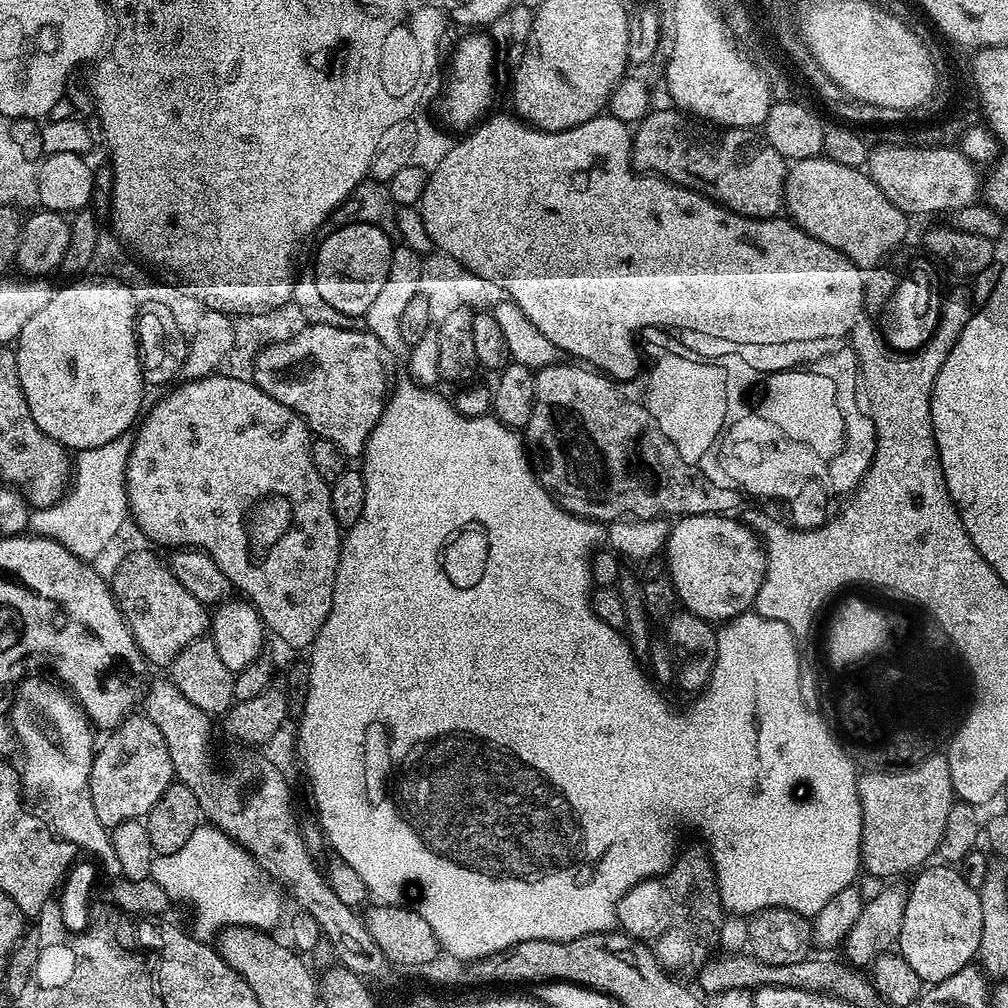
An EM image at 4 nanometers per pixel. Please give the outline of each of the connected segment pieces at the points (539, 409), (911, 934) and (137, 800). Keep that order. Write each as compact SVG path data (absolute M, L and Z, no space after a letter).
M564 362L557 363L549 368L541 368L536 372L536 401L534 410L530 414L530 422L526 429L526 451L530 457L530 463L533 472L536 473L536 479L540 485L552 495L560 507L565 508L567 512L573 512L575 516L582 516L586 520L597 522L611 522L621 518L635 518L638 520L654 519L663 517L668 512L673 512L673 517L682 516L714 516L717 514L735 513L735 508L739 506L741 493L735 487L727 486L723 488L720 484L715 484L712 480L707 480L704 476L699 476L693 465L687 464L678 454L676 447L660 433L656 423L652 421L652 416L648 413L647 407L643 403L635 404L634 401L626 398L625 394L618 390L617 381L593 370L588 366L576 366L580 368L571 368Z
M947 863L925 866L915 873L914 879L916 881L911 881L908 890L906 918L902 918L898 952L906 958L910 970L918 974L920 981L931 986L950 978L950 974L958 974L962 966L977 959L982 938L982 902L979 891L964 881L964 873Z
M129 714L105 736L108 737L104 745L95 749L92 758L88 789L98 822L111 830L127 820L147 817L154 802L158 802L174 782L174 773L166 738L162 738L162 730L158 730L148 716Z

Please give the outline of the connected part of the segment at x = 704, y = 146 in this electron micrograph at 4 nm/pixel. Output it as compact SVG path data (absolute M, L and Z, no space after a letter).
M671 107L649 111L635 125L635 151L632 166L644 174L655 174L673 184L694 186L697 192L720 204L729 212L737 212L754 220L771 220L779 217L784 202L784 180L788 177L789 161L774 146L770 146L759 131L751 128L724 128L709 126L691 115Z

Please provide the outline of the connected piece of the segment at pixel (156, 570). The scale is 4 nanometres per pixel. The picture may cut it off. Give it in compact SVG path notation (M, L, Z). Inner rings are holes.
M132 552L116 568L116 573L110 576L112 597L115 598L132 637L136 639L136 645L140 648L141 657L152 664L171 665L178 653L186 650L190 642L201 639L210 628L210 612L182 582L178 582L175 572L167 563L164 564L152 552Z

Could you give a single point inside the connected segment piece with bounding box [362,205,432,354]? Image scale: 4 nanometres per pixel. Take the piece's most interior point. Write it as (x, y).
(384, 318)

